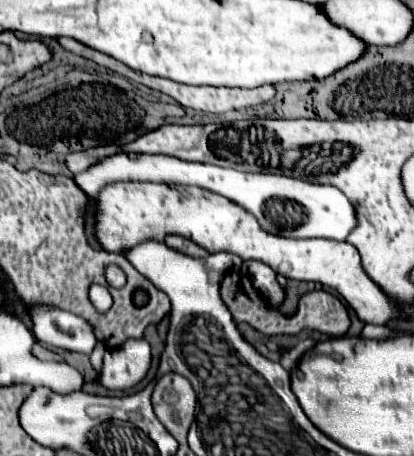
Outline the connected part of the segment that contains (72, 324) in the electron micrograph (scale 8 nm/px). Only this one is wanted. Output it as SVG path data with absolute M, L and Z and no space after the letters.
M35 307L31 313L33 333L38 342L87 355L93 351L97 339L93 335L93 325L85 319L53 307Z

